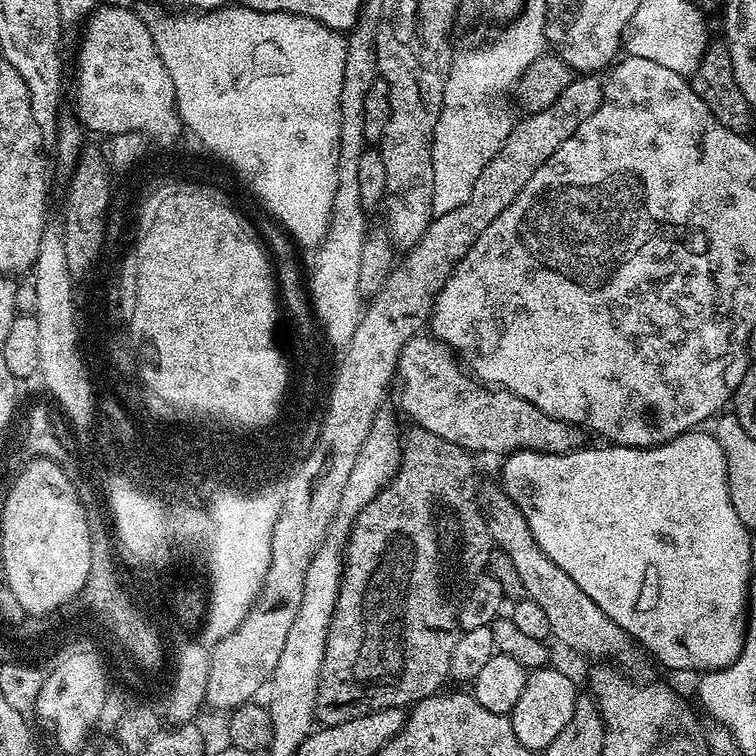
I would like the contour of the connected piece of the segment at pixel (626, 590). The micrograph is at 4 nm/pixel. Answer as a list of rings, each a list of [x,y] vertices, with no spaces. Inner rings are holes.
[[[693,430],[691,432],[683,432],[681,436],[667,440],[665,444],[660,444],[657,448],[627,448],[621,444],[614,444],[611,446],[600,446],[604,448],[585,446],[576,449],[574,452],[563,452],[562,454],[510,452],[503,457],[504,469],[500,472],[501,481],[499,480],[507,496],[516,503],[518,510],[522,510],[522,514],[530,526],[530,534],[534,534],[534,542],[538,542],[538,546],[542,546],[542,554],[546,554],[546,558],[550,558],[550,562],[554,562],[554,566],[559,566],[560,569],[566,570],[566,574],[570,574],[570,578],[574,578],[575,584],[582,589],[582,594],[586,594],[586,598],[590,598],[590,602],[594,602],[594,606],[598,606],[598,610],[602,610],[611,620],[618,622],[618,626],[622,626],[622,630],[626,630],[626,634],[630,634],[633,640],[648,653],[649,657],[651,657],[657,665],[660,663],[662,667],[669,668],[672,672],[696,672],[695,674],[717,672],[719,668],[724,668],[735,660],[738,651],[738,642],[743,641],[744,633],[748,627],[748,580],[751,577],[750,540],[752,532],[744,525],[742,518],[738,518],[738,510],[734,510],[734,506],[730,502],[728,475],[726,474],[726,454],[722,454],[722,446],[718,446],[715,435],[713,435],[711,431],[704,431],[705,430]],[[600,516],[676,516],[676,520],[672,520],[672,536],[660,536],[660,524],[656,524],[656,528],[648,528],[648,532],[656,532],[656,536],[600,536],[600,532],[608,532],[608,528],[612,528],[612,532],[616,532],[616,520],[612,520],[612,524],[608,524],[608,520],[600,520]]]

